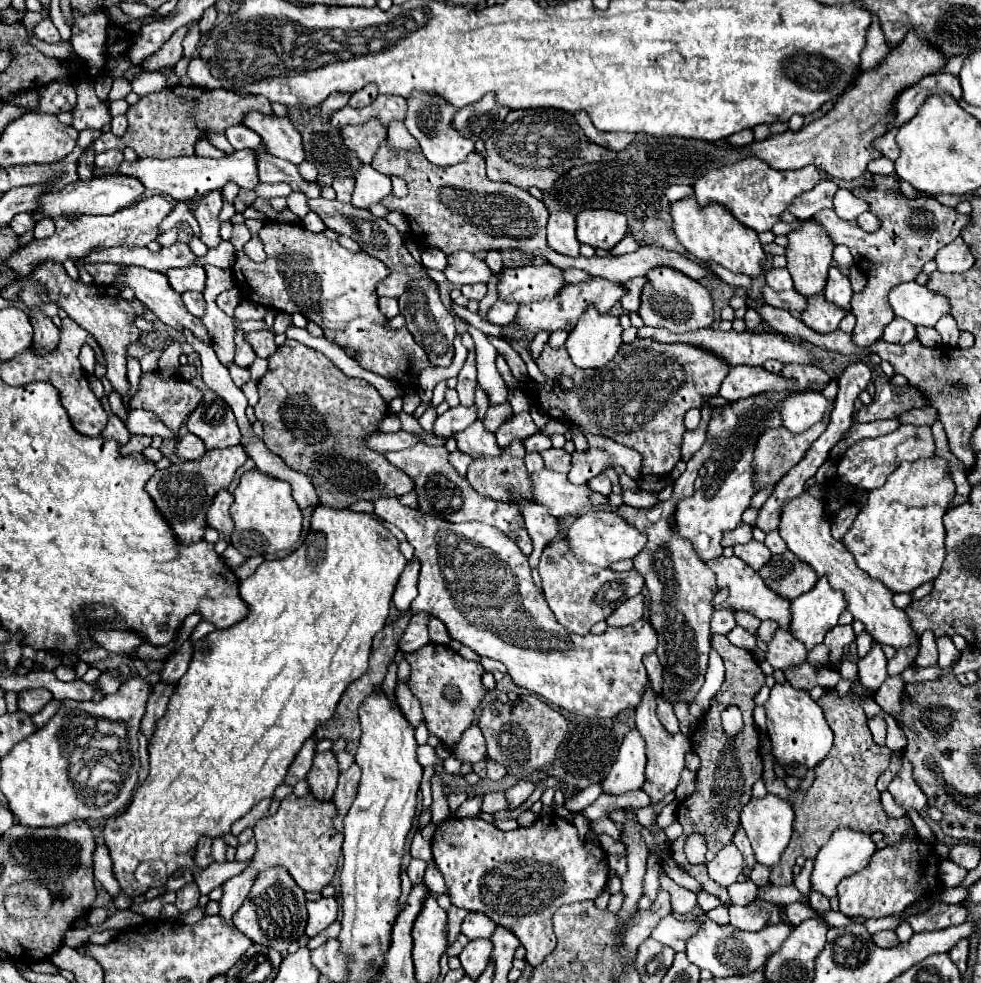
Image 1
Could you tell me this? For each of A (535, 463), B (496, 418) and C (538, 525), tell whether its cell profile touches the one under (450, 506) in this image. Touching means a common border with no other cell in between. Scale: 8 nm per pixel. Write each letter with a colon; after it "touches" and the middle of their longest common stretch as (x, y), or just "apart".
A: apart
B: apart
C: touches (527, 531)

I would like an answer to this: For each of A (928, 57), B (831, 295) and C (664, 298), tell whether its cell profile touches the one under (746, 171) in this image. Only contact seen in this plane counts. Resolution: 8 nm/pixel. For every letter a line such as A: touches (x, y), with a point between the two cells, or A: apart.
A: touches (781, 168)
B: apart
C: apart

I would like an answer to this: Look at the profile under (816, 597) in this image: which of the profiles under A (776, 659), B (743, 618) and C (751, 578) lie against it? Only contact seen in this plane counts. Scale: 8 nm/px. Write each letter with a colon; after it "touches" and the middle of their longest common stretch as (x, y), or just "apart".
A: touches (798, 640)
B: apart
C: touches (790, 615)

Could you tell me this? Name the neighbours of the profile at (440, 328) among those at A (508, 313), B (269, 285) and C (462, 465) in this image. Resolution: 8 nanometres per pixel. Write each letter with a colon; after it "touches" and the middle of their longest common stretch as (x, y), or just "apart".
A: apart
B: touches (420, 346)
C: apart

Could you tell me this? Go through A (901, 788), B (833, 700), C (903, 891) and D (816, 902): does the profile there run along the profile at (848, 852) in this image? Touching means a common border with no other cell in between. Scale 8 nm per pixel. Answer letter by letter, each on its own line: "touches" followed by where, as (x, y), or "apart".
A: apart
B: touches (836, 830)
C: touches (853, 874)
D: touches (820, 893)

